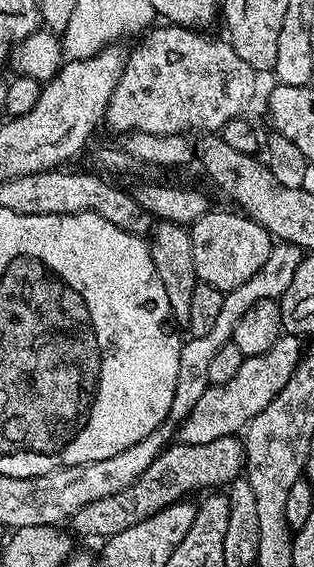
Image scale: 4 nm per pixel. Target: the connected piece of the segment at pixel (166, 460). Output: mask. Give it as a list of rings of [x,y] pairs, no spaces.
[[[239,435],[214,438],[214,442],[201,444],[169,443],[158,454],[158,458],[154,458],[154,462],[146,466],[146,474],[130,482],[126,490],[118,490],[118,494],[110,494],[107,498],[98,498],[98,502],[90,502],[88,506],[82,506],[82,510],[75,512],[70,521],[71,531],[77,537],[107,538],[122,534],[122,530],[138,526],[138,522],[150,518],[158,510],[191,497],[191,492],[223,489],[237,479],[245,468],[244,445]]]

